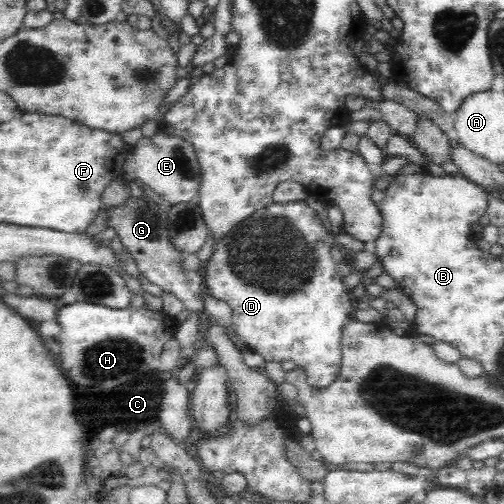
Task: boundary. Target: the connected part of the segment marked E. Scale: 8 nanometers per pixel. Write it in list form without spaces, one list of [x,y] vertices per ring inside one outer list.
[[[158,131],[151,137],[142,137],[133,148],[124,165],[123,179],[128,183],[136,178],[151,188],[166,204],[190,202],[198,195],[200,169],[196,153],[187,140]]]

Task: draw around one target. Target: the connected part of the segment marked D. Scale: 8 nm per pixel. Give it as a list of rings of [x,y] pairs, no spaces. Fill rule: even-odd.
[[[306,199],[296,200],[296,202],[289,202],[288,204],[272,203],[266,208],[254,212],[250,218],[238,224],[228,236],[225,236],[215,246],[215,250],[209,258],[207,265],[201,270],[204,277],[206,294],[228,304],[228,307],[231,309],[231,327],[236,331],[239,339],[245,342],[248,350],[258,353],[264,361],[282,363],[290,360],[294,362],[296,369],[300,369],[305,373],[307,384],[312,385],[314,388],[324,388],[337,378],[341,364],[340,340],[342,328],[350,321],[349,314],[353,311],[353,300],[350,297],[350,290],[342,285],[342,275],[339,273],[339,266],[331,255],[335,240],[336,236],[324,228],[318,213],[306,203]]]

